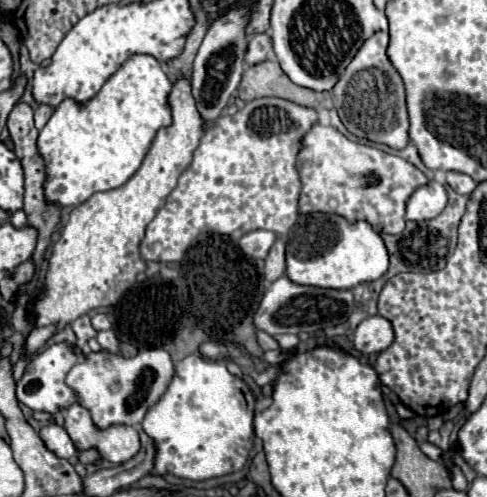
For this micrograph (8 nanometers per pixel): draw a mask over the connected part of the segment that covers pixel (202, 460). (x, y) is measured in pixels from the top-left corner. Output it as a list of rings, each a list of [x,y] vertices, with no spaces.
[[[191,354],[175,364],[175,376],[165,394],[149,408],[141,426],[155,440],[155,474],[175,474],[207,480],[241,470],[253,446],[253,394],[223,362]]]

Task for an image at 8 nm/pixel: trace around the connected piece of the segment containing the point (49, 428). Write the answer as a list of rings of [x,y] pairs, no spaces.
[[[57,424],[43,426],[39,436],[47,444],[47,448],[51,448],[51,452],[55,452],[59,458],[71,458],[77,454],[77,448],[75,448],[71,436],[67,434],[65,428],[61,428]]]

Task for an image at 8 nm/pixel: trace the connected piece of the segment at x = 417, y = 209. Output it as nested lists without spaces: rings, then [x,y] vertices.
[[[431,180],[429,184],[417,188],[407,202],[407,220],[431,220],[435,218],[447,204],[447,192],[443,184]]]

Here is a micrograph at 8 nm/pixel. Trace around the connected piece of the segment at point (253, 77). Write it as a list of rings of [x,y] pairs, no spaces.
[[[269,60],[249,66],[243,72],[243,80],[239,84],[241,100],[251,102],[263,96],[285,98],[285,100],[291,100],[295,104],[309,106],[315,110],[333,108],[329,92],[313,92],[309,88],[299,88],[297,84],[291,84],[291,80],[287,80],[287,74],[279,68],[279,64],[269,62]]]

